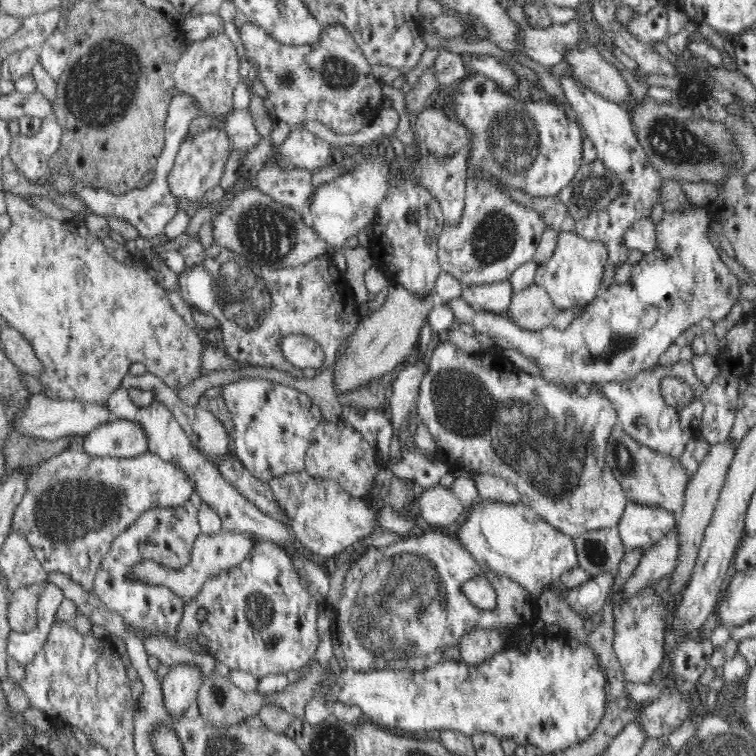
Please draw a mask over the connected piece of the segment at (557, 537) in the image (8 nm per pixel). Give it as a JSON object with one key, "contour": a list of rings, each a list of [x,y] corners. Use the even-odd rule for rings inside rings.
{"contour":[[[482,500],[472,506],[465,522],[452,533],[484,570],[511,578],[531,596],[539,596],[554,580],[579,566],[573,537],[548,524],[522,502],[506,504]]]}

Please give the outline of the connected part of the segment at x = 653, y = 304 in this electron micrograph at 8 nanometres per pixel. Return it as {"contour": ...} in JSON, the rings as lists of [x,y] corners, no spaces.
{"contour":[[[691,202],[684,211],[665,212],[660,223],[655,226],[659,245],[657,250],[644,253],[644,257],[632,266],[632,276],[626,284],[610,284],[608,289],[598,291],[588,308],[566,329],[548,326],[539,331],[527,331],[511,322],[505,313],[475,309],[461,296],[450,300],[448,305],[459,323],[471,325],[482,333],[486,332],[502,350],[516,349],[539,366],[542,379],[565,387],[565,390],[584,391],[597,388],[598,384],[604,382],[630,380],[641,372],[652,369],[660,355],[666,352],[680,333],[698,324],[703,318],[709,318],[715,324],[726,318],[734,304],[742,300],[741,280],[724,265],[709,239],[707,230],[711,221],[707,208],[698,208]]]}

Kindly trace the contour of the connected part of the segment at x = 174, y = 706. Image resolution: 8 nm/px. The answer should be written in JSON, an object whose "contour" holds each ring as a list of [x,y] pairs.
{"contour":[[[180,664],[170,667],[161,683],[164,709],[174,717],[183,716],[185,710],[197,703],[197,693],[203,680],[196,665]]]}

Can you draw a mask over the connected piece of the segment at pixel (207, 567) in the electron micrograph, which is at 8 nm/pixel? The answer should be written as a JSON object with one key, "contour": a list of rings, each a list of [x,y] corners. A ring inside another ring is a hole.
{"contour":[[[224,528],[215,535],[198,535],[192,548],[192,558],[182,568],[166,568],[154,560],[142,560],[130,568],[128,577],[146,583],[164,585],[184,599],[186,606],[201,591],[201,585],[208,577],[220,574],[225,568],[236,568],[256,545],[249,533],[226,531]]]}

